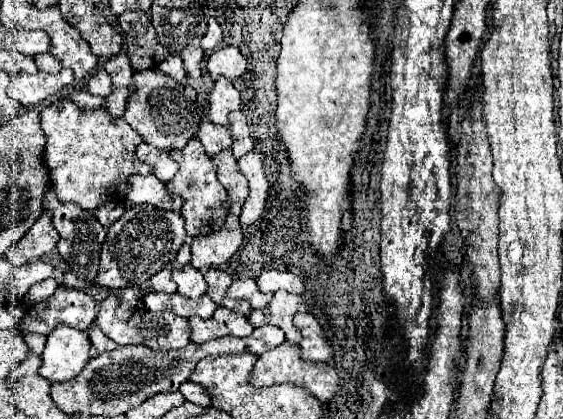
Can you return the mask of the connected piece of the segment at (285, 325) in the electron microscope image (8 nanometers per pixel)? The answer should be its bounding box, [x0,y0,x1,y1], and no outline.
[247,291,309,343]

